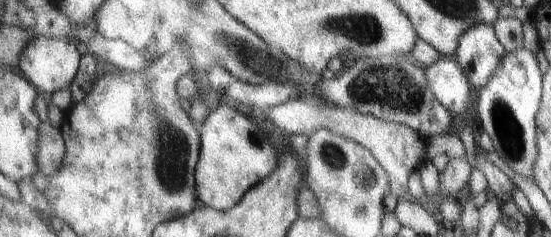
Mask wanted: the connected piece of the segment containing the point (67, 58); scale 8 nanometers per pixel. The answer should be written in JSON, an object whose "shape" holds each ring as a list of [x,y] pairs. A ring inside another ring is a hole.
{"shape":[[[40,35],[34,37],[23,50],[18,70],[42,93],[54,94],[57,90],[70,87],[78,74],[78,64],[82,55],[78,54],[76,42],[66,39],[53,39]]]}

